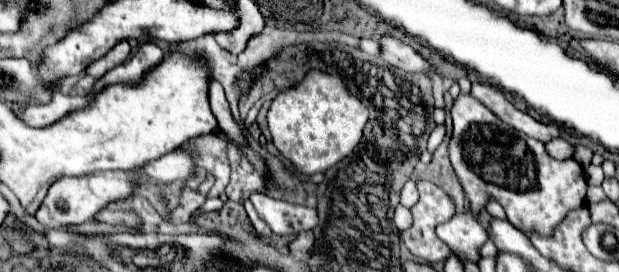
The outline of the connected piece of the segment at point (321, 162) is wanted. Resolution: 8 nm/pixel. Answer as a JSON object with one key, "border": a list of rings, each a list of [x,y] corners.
{"border":[[[308,71],[304,79],[280,91],[268,109],[268,127],[276,149],[300,173],[314,175],[328,171],[354,151],[368,121],[368,107],[352,95],[344,83],[324,71]]]}

